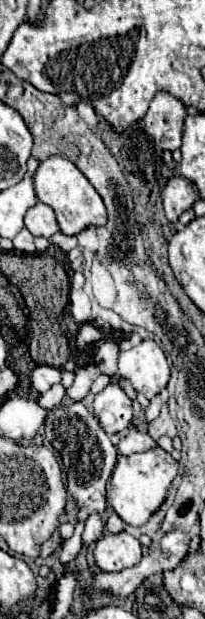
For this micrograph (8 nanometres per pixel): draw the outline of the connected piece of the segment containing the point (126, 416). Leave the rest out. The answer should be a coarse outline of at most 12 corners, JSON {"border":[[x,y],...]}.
{"border":[[119,385],[95,395],[95,417],[107,435],[125,431],[133,401]]}

